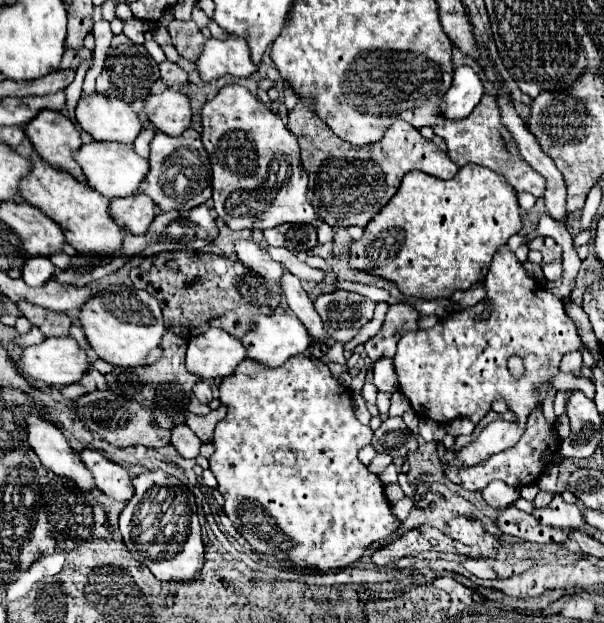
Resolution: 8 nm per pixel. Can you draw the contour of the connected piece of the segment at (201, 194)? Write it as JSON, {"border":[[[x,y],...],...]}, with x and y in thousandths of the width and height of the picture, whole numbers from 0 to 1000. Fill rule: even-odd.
{"border":[[[311,205],[308,212],[288,222],[268,212],[258,212],[255,225],[248,228],[248,273],[245,273],[245,283],[232,292],[228,305],[248,315],[268,340],[281,340],[281,337],[305,340],[348,321],[351,273],[348,273],[344,247],[331,225],[331,212],[325,212],[321,205]]]}

